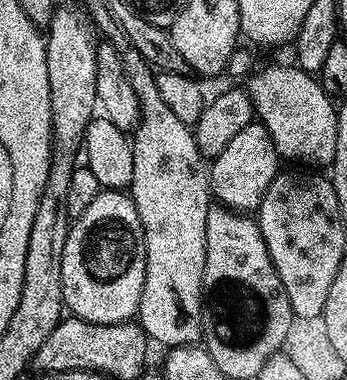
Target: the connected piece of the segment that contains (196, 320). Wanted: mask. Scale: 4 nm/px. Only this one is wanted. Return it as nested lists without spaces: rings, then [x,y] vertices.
[[[135,51],[124,53],[124,66],[126,67],[126,75],[130,79],[130,87],[134,87],[134,91],[140,100],[140,123],[136,126],[131,134],[132,150],[134,151],[134,179],[130,186],[130,196],[134,207],[140,216],[140,222],[144,228],[144,242],[146,243],[146,279],[142,287],[142,299],[140,300],[140,311],[138,314],[138,324],[144,333],[153,342],[156,341],[163,347],[175,347],[177,345],[194,345],[201,339],[200,337],[200,293],[204,289],[204,264],[206,263],[206,215],[210,206],[213,204],[214,198],[211,189],[208,188],[208,171],[209,166],[206,164],[206,158],[200,154],[200,149],[196,145],[196,134],[186,123],[182,123],[182,119],[178,119],[178,115],[174,115],[174,111],[170,111],[170,107],[166,107],[162,95],[158,95],[158,87],[156,86],[156,73],[153,66],[144,60],[144,56]]]

